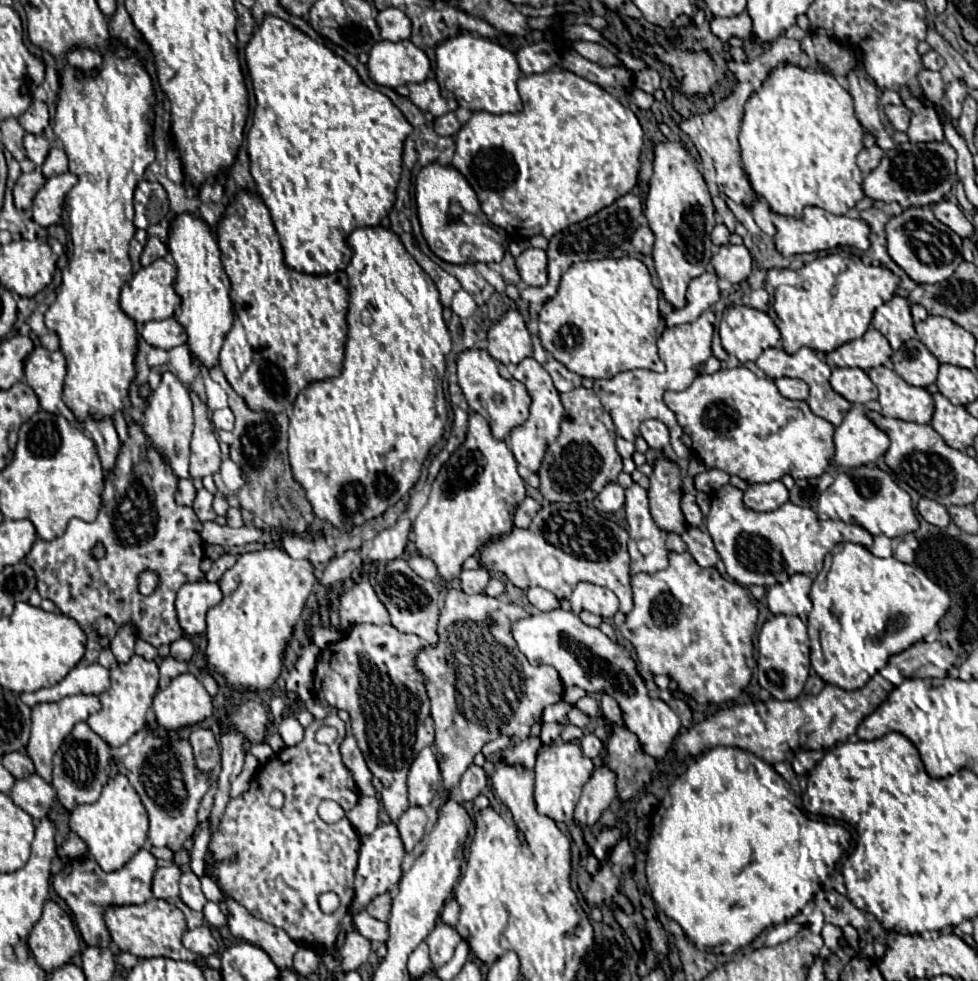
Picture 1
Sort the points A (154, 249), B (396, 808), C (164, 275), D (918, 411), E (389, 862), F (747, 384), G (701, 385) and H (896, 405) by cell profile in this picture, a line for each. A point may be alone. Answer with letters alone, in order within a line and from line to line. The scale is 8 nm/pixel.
A
B
C
D H
E
F G

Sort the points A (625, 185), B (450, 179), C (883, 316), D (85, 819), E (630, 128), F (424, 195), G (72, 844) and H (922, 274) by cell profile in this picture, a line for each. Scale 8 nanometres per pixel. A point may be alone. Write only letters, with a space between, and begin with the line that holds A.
A E
B F
C
D
G
H

